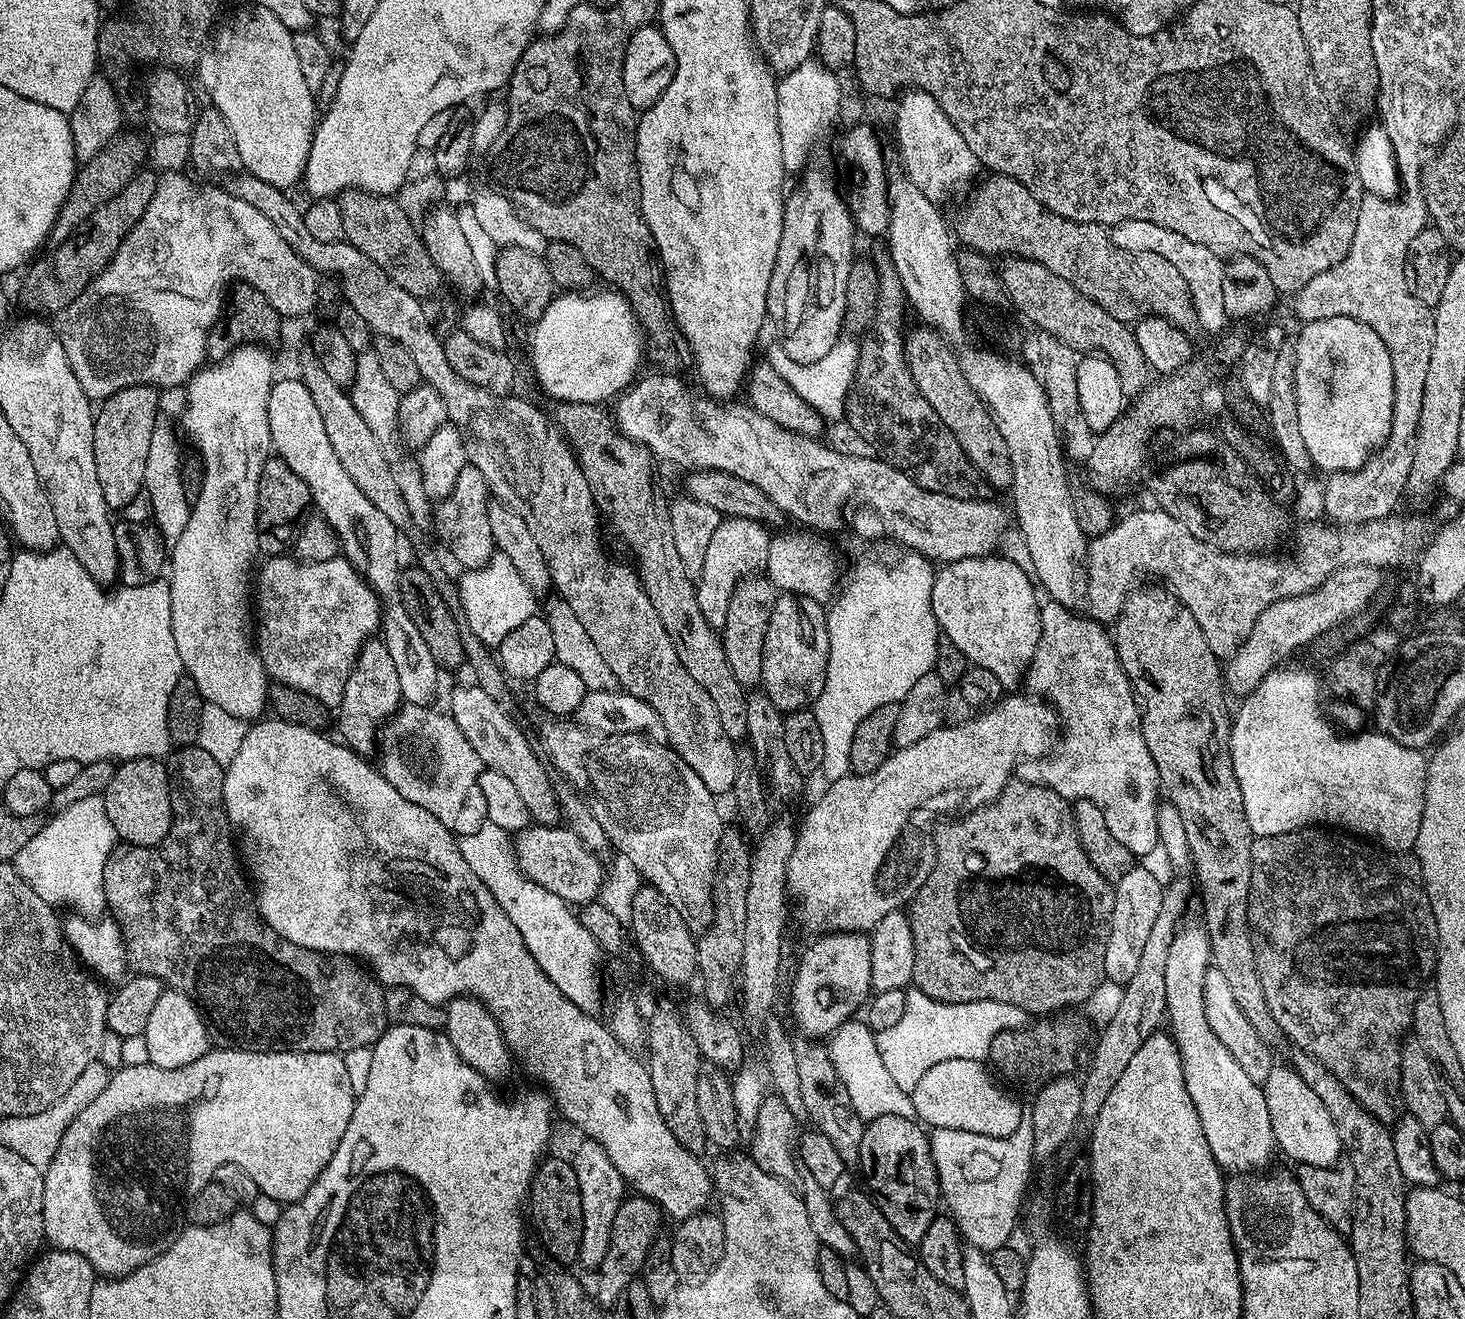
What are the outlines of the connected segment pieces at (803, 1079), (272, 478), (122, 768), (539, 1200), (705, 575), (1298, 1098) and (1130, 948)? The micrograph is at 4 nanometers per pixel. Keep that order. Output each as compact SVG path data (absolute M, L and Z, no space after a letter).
M800 1038L800 1041L797 1039L794 1047L798 1066L798 1083L802 1090L802 1106L806 1106L808 1115L807 1123L815 1131L826 1134L826 1138L830 1138L834 1150L838 1150L838 1154L842 1154L845 1165L855 1165L860 1159L860 1143L865 1121L861 1120L858 1113L855 1112L846 1086L836 1076L827 1047L823 1043L809 1042L804 1038Z
M270 458L264 463L256 511L256 546L265 557L278 556L289 551L310 513L313 511L310 486L286 466L279 458Z
M145 754L117 763L102 799L106 814L110 817L110 826L114 826L117 837L123 843L149 848L166 838L172 825L172 807L168 789L168 766L163 759Z
M545 1157L532 1178L528 1208L530 1220L538 1228L538 1234L553 1261L571 1265L579 1259L582 1238L582 1198L578 1176L569 1159Z
M721 519L718 530L714 530L714 535L710 538L706 558L702 558L702 570L696 584L698 610L702 610L702 618L706 618L712 628L723 629L726 610L737 586L747 576L755 576L764 569L771 541L769 529L759 520Z
M1274 1066L1263 1084L1266 1110L1270 1110L1270 1126L1272 1136L1277 1142L1279 1151L1284 1151L1292 1160L1297 1160L1297 1165L1305 1168L1328 1168L1341 1159L1342 1149L1338 1138L1338 1126L1334 1126L1334 1118L1330 1118L1330 1110L1322 1106L1322 1098L1306 1086L1306 1082L1291 1067Z
M1133 866L1121 880L1115 881L1114 891L1116 901L1112 920L1108 923L1104 974L1109 981L1124 986L1137 973L1138 962L1141 961L1142 952L1146 948L1146 942L1149 941L1166 888L1165 885L1160 885L1159 878L1150 869Z

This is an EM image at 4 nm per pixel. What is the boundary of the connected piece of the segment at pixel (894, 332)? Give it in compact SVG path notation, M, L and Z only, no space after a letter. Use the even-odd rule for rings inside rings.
M880 250L874 254L871 253L870 259L878 270L878 306L876 308L882 308L882 310L876 310L876 319L872 321L871 331L859 341L860 357L856 363L856 377L851 390L848 391L846 421L848 420L849 426L873 448L869 449L879 459L902 470L902 474L914 478L918 486L926 490L934 490L938 494L950 494L954 498L963 500L989 499L990 489L982 478L982 474L970 462L970 458L966 458L958 438L954 438L954 434L950 434L950 430L940 421L938 414L934 414L930 402L922 398L922 394L914 386L910 370L904 363L902 333L905 331L906 301L902 282L898 278L898 270L894 266L892 257L887 251Z

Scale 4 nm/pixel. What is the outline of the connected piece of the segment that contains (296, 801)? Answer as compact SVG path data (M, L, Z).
M264 718L253 723L247 729L242 738L242 746L238 754L224 768L224 813L228 815L229 825L238 833L238 848L244 851L243 863L246 865L247 875L254 885L254 903L260 911L260 917L267 922L282 938L294 942L294 946L306 946L306 950L318 950L319 952L333 952L339 956L351 956L363 962L370 969L373 976L381 984L388 988L409 988L414 994L426 998L426 1002L447 1005L448 1001L457 996L472 996L480 1000L490 1010L490 1014L500 1023L500 1029L504 1040L508 1043L508 1050L534 1079L537 1085L543 1086L549 1097L554 1101L555 1107L583 1134L587 1139L598 1142L602 1150L606 1150L610 1162L622 1174L625 1185L633 1193L642 1195L648 1200L654 1201L665 1213L673 1216L673 1221L679 1222L697 1216L709 1207L708 1199L714 1196L714 1180L704 1169L701 1157L695 1152L686 1150L670 1134L670 1126L662 1122L662 1114L658 1111L658 1098L654 1098L654 1086L650 1083L645 1061L635 1060L633 1053L621 1046L618 1038L614 1038L611 1027L604 1024L595 1015L582 1011L570 998L558 990L547 974L540 969L540 964L530 954L522 934L518 934L518 926L506 918L506 910L498 906L494 894L470 870L466 864L466 858L462 858L457 837L453 836L430 810L422 810L410 798L402 798L390 782L381 774L379 767L367 764L361 753L353 752L347 744L337 742L328 737L324 732L315 732L306 726L294 726L285 720Z

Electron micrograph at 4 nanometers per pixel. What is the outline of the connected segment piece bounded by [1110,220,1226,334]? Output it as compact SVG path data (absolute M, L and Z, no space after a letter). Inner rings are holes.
M1124 220L1111 229L1110 237L1115 246L1124 247L1131 252L1149 252L1166 258L1166 262L1170 262L1170 266L1174 266L1178 274L1186 278L1186 286L1196 307L1197 325L1208 332L1216 332L1215 334L1225 331L1226 317L1222 302L1225 261L1221 257L1206 250L1206 246L1198 246L1198 242L1190 242L1190 238L1182 238L1182 234L1174 234L1174 230L1166 230L1166 226L1154 226L1154 222Z

